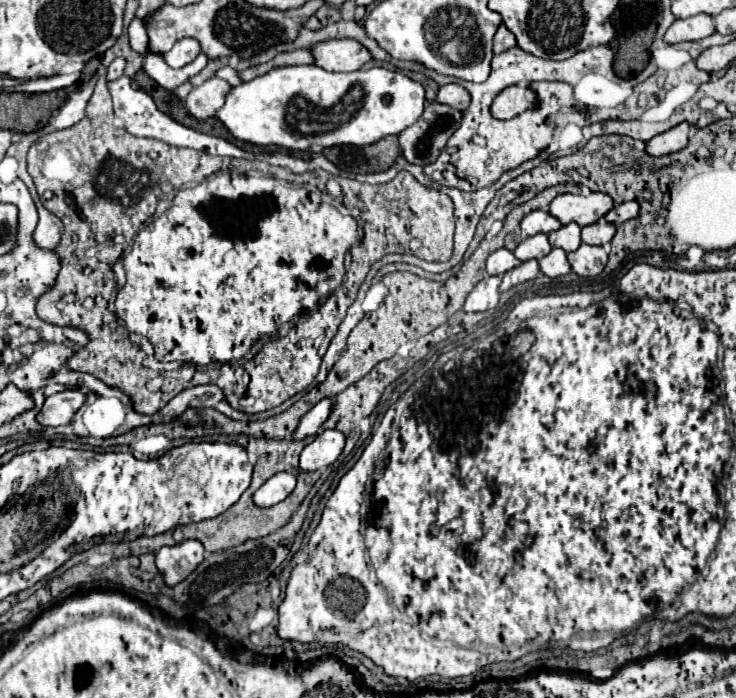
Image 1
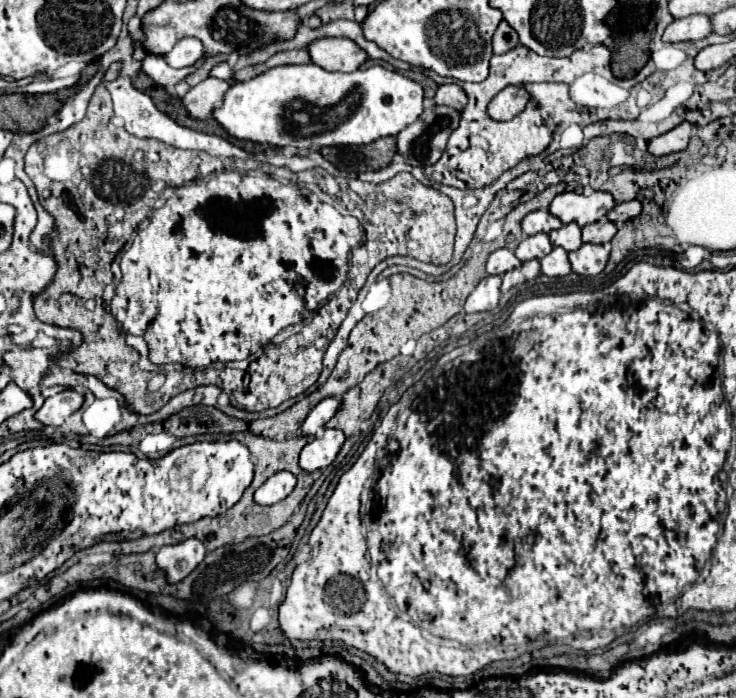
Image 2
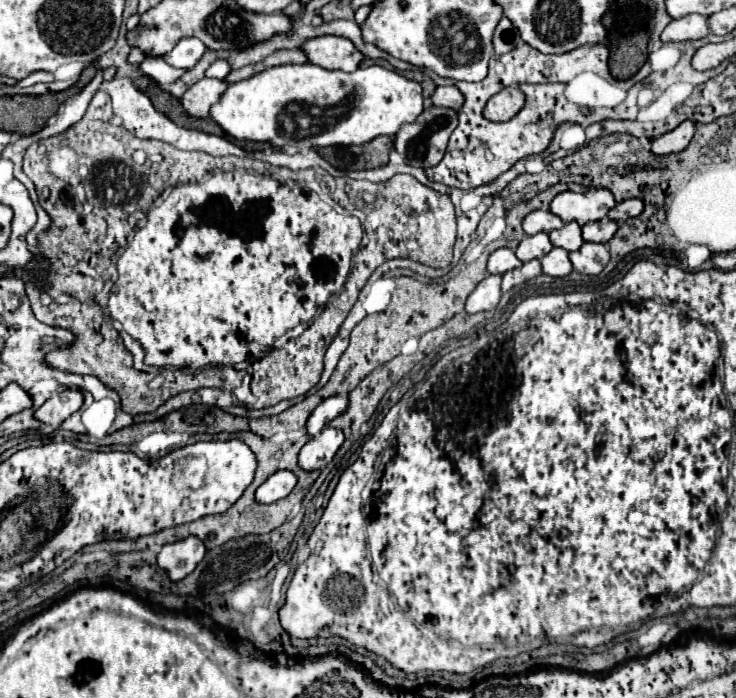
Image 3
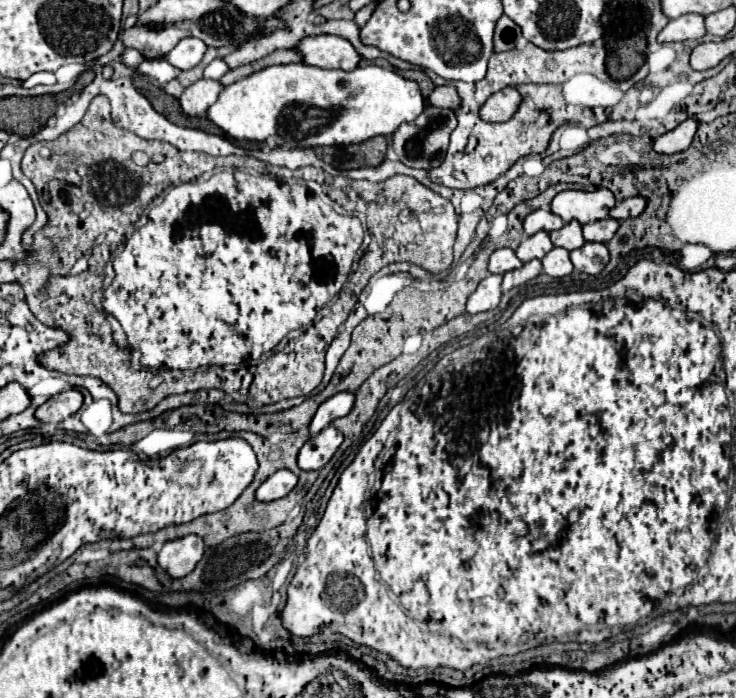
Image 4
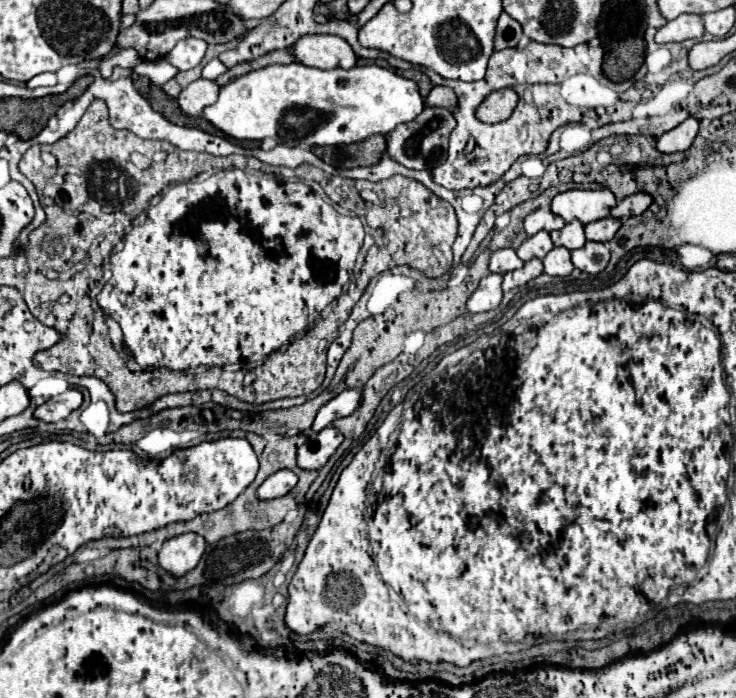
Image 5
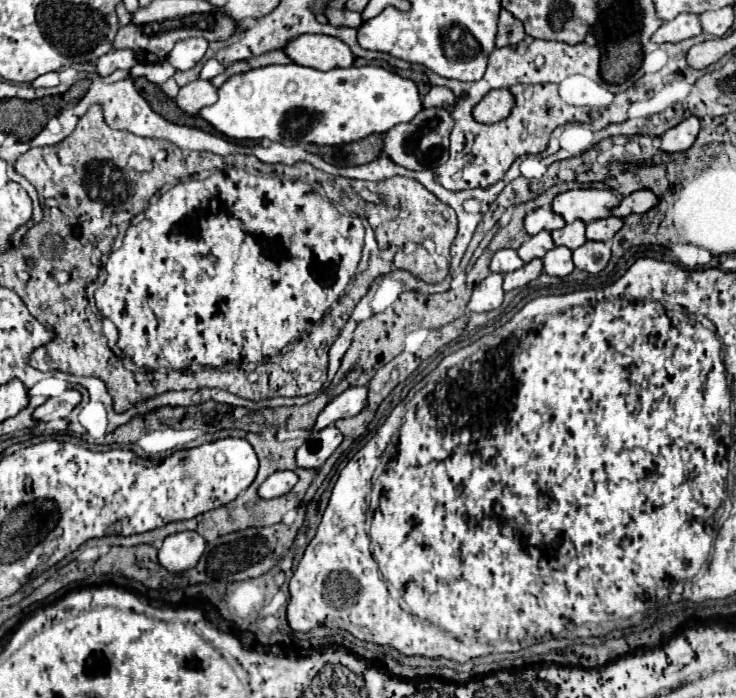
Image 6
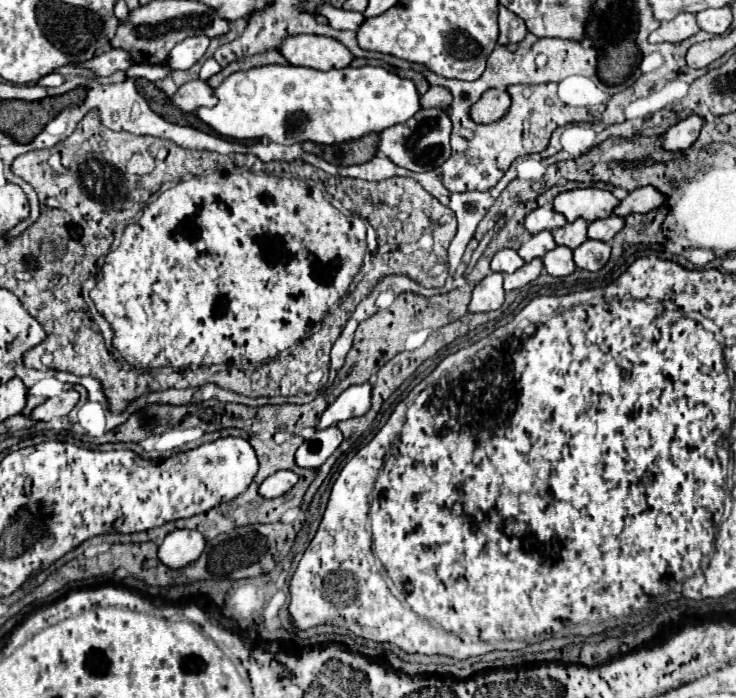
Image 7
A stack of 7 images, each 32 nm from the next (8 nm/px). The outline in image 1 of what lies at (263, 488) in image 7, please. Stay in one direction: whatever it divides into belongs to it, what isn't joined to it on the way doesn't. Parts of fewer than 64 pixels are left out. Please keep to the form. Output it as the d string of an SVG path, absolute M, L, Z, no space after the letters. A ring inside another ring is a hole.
M278 472L270 480L266 480L256 492L254 492L254 504L260 508L270 508L284 498L292 494L296 486L296 476L290 472Z

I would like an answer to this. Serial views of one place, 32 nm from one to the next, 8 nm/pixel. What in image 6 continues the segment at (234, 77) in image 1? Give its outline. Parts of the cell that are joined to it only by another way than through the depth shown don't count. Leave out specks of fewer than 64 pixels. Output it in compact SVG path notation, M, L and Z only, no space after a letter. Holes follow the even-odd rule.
M212 58L212 60L208 60L208 62L204 64L200 78L204 78L204 80L212 80L212 78L218 76L220 72L224 72L224 66L222 66L216 58Z

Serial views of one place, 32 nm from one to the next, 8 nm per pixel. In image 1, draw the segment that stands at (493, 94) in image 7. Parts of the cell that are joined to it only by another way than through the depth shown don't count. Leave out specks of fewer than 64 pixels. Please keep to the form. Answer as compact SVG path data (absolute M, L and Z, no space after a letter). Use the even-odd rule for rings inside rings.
M514 84L502 90L496 100L492 102L492 114L500 120L510 120L514 114L526 112L528 108L536 106L536 94L528 84Z

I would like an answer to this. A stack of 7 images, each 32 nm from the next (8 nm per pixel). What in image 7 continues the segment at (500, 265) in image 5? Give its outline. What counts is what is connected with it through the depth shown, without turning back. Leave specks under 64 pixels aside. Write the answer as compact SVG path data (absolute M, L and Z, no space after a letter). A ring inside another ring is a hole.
M500 250L492 258L492 272L516 272L524 266L524 260L518 256L516 250Z

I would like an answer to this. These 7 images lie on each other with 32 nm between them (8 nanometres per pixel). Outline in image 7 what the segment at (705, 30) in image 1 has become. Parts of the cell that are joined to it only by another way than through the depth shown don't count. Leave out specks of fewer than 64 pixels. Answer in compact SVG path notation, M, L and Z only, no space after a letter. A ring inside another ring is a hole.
M678 14L670 22L662 22L656 32L650 34L650 42L682 42L700 32L694 14Z

